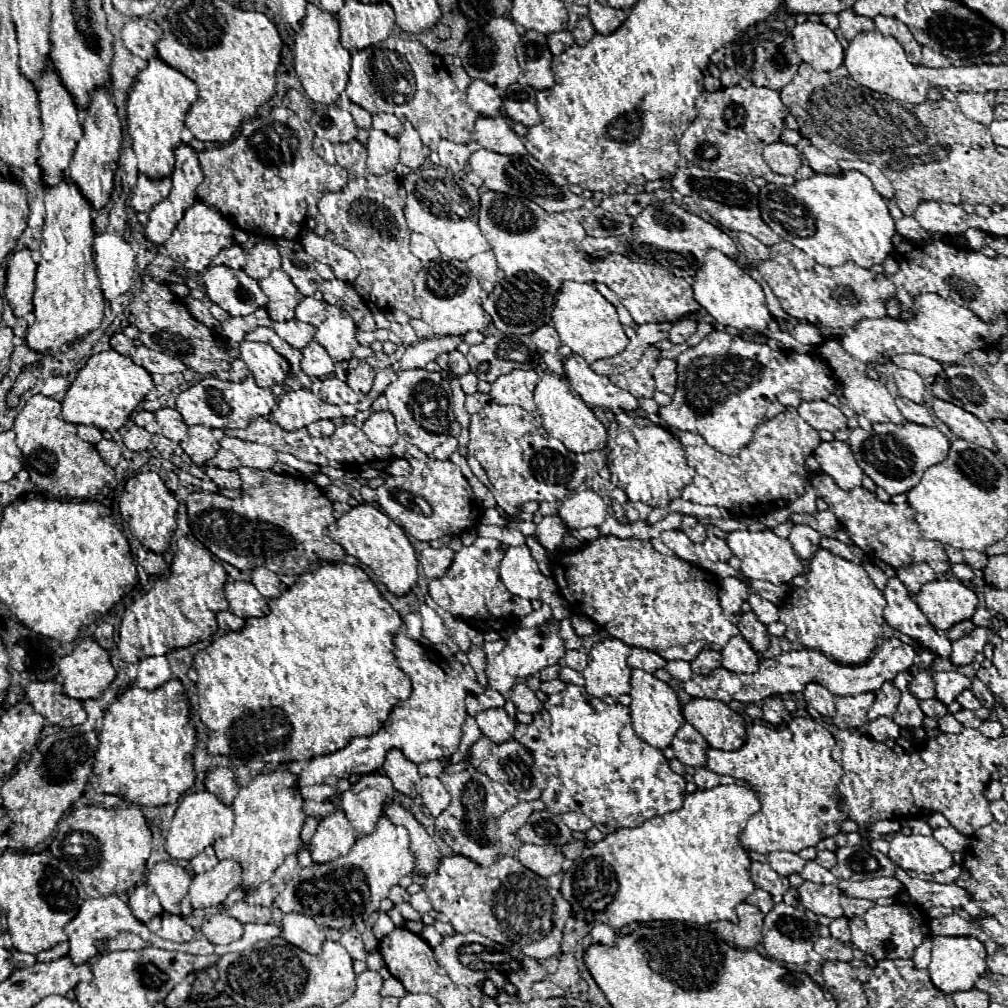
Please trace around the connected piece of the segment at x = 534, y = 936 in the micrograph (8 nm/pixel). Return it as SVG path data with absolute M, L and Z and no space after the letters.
M464 856L442 858L436 874L422 884L434 912L442 912L454 932L478 932L506 948L520 950L536 960L552 958L560 950L566 920L572 908L562 894L548 886L546 878L526 870L514 856L498 856L492 866L480 866Z

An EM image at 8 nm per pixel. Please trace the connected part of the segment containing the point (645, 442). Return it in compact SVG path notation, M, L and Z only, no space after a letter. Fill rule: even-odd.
M616 412L614 420L608 427L609 440L607 446L611 447L608 455L608 470L614 474L618 488L622 488L632 502L642 502L652 508L668 506L672 498L678 498L682 488L692 480L694 470L686 464L684 452L680 442L670 436L662 426L636 424L628 414Z

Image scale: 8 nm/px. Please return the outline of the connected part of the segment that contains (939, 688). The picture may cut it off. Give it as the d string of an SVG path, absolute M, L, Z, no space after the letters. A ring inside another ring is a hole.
M954 670L950 672L936 672L932 674L934 678L934 684L936 684L936 698L944 704L950 704L952 700L956 700L956 696L962 692L962 690L968 690L970 688L970 680Z

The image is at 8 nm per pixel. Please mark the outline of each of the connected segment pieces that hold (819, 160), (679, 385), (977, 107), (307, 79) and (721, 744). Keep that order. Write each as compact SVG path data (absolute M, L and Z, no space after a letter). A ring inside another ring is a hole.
M804 146L802 148L802 156L806 158L808 166L816 172L816 174L840 174L840 168L836 164L836 160L828 158L824 152L820 152L814 146Z
M714 330L698 346L680 354L676 364L676 392L670 404L658 410L660 420L670 428L702 436L722 454L736 454L750 442L758 424L782 410L802 400L826 400L837 385L828 368L808 354L772 350L768 344L748 342L724 330Z
M962 92L956 94L958 108L972 120L982 122L982 124L991 124L993 121L993 108L995 98L986 98L984 94L974 94L974 92Z
M316 4L306 6L306 16L294 39L294 70L312 102L332 104L341 97L350 72L350 52L340 44L339 24L333 14L322 12Z
M692 698L682 708L684 720L692 724L702 738L716 750L738 750L744 740L744 720L724 702L708 698Z

